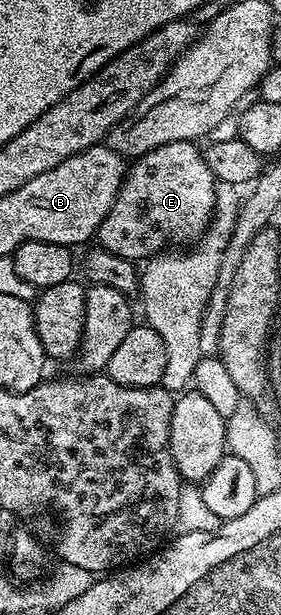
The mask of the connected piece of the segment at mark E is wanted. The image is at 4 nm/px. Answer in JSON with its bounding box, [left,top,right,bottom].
[96,142,218,260]

